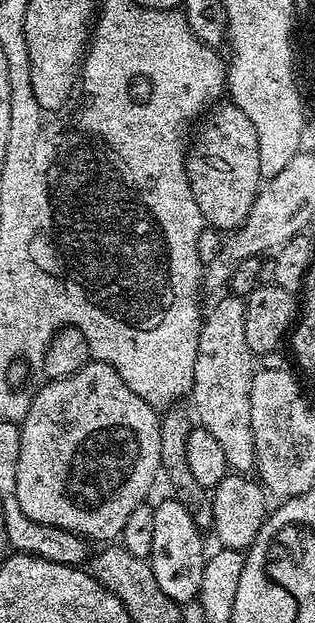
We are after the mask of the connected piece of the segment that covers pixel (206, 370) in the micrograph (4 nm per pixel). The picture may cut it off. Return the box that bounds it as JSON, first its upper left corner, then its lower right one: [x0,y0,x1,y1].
[190,294,256,474]

